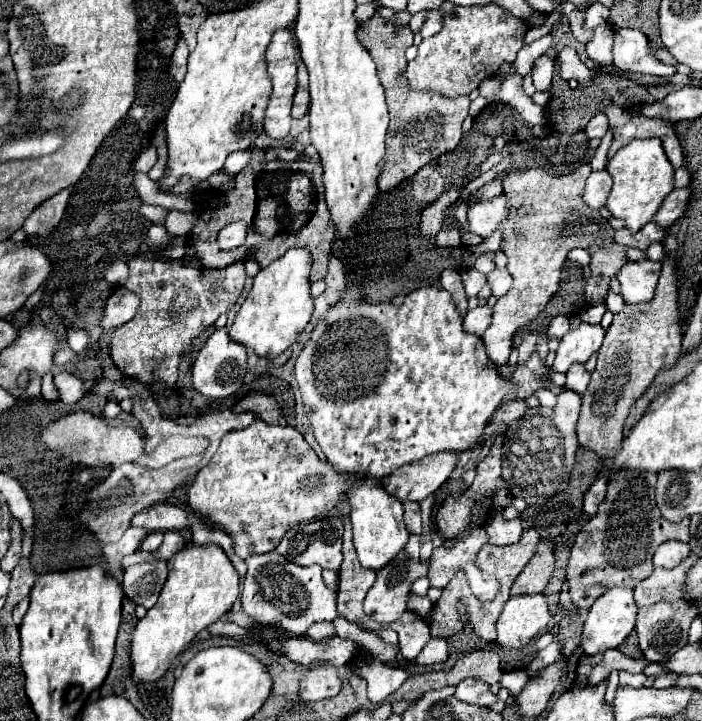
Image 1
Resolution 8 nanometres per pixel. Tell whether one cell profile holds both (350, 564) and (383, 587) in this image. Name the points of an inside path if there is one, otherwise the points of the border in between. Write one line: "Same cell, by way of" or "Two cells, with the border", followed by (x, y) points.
Two cells, with the border (376, 571), (376, 581), (366, 594), (363, 609), (367, 617), (371, 617), (375, 623), (388, 626)

